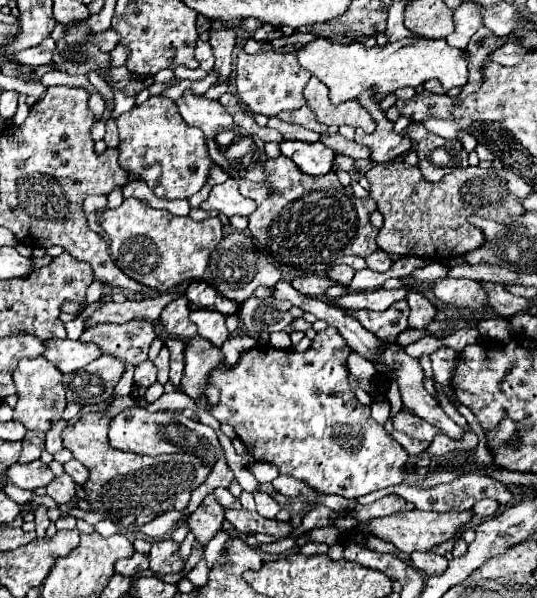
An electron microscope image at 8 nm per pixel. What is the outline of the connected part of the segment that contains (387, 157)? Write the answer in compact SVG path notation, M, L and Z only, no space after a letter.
M365 92L357 100L363 108L369 110L377 128L373 134L365 134L359 130L355 136L355 142L367 146L373 152L373 162L385 164L385 162L391 162L391 160L399 158L401 154L405 154L411 148L411 140L407 136L399 136L393 132L393 124L385 118L385 114L379 110L379 104L373 102L371 96L373 96L373 92Z

